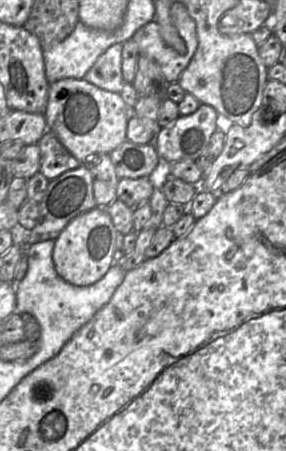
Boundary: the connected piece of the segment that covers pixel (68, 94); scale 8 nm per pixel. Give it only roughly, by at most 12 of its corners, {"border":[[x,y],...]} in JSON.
{"border":[[49,86],[47,129],[81,163],[127,140],[120,93]]}

